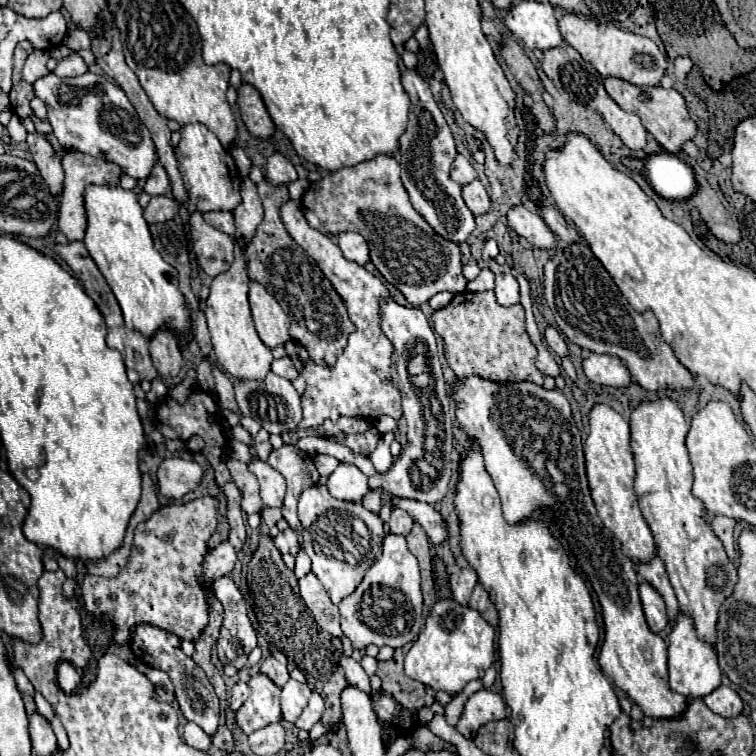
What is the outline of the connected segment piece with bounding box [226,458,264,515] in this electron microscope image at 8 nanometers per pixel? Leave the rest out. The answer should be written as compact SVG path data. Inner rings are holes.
M228 458L226 466L232 474L234 484L238 486L238 490L241 492L242 510L248 515L254 514L254 512L262 512L264 506L262 506L262 500L260 500L260 484L258 484L256 476L248 470L248 466L244 462Z

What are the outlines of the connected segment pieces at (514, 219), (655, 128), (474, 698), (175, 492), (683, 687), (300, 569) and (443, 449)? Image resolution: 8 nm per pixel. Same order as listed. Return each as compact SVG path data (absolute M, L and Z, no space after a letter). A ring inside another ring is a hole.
M514 206L508 212L508 226L536 248L558 250L556 234L548 228L548 224L534 210L528 210L526 206Z
M604 78L604 88L610 94L610 98L626 112L636 112L644 124L644 128L658 140L658 144L666 150L666 152L680 152L682 144L692 140L696 134L696 124L690 118L688 110L686 110L686 102L684 98L672 88L666 90L662 86L634 86L626 80L620 78Z
M478 690L476 694L472 694L464 706L464 714L460 718L460 722L456 724L456 730L472 740L474 732L478 732L478 728L486 722L494 722L494 720L504 720L508 718L506 714L506 702L502 698L502 694L490 692L490 690Z
M182 458L164 460L158 468L158 488L170 500L180 500L202 480L202 468Z
M682 612L678 614L678 622L670 632L668 672L670 672L670 688L686 698L694 698L694 696L704 698L722 684L722 670L718 666L718 656L714 648L698 640L692 620L686 618Z
M300 548L300 552L296 554L296 568L294 568L294 574L298 576L298 578L302 578L304 574L308 574L310 572L310 558L308 558L308 554Z
M394 300L382 304L382 330L394 346L392 380L402 394L404 418L408 422L408 444L394 460L388 472L374 472L368 486L382 488L390 494L436 504L444 498L450 480L450 450L452 450L452 414L446 394L446 382L436 354L434 332L420 308L400 306Z

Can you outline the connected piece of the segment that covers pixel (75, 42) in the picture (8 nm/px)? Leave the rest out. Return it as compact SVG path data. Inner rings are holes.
M72 26L72 28L70 28L70 32L68 32L68 34L66 34L66 38L64 38L64 44L66 44L70 50L90 48L90 42L92 42L90 34L88 34L88 32L84 32L84 30L78 30L76 26Z

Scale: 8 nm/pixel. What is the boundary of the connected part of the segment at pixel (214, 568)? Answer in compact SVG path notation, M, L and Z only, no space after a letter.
M222 542L220 546L216 546L208 552L204 562L206 562L204 564L204 580L208 586L208 584L212 584L212 580L232 572L234 562L236 562L236 552L230 542Z

